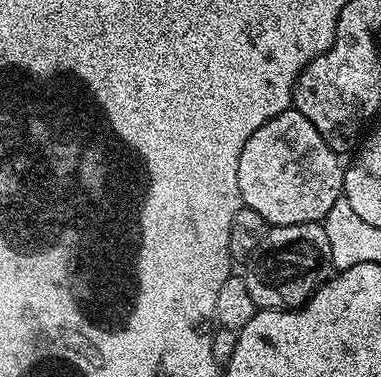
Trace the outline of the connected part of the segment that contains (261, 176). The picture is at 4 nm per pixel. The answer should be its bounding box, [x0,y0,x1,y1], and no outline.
[236,107,345,226]

